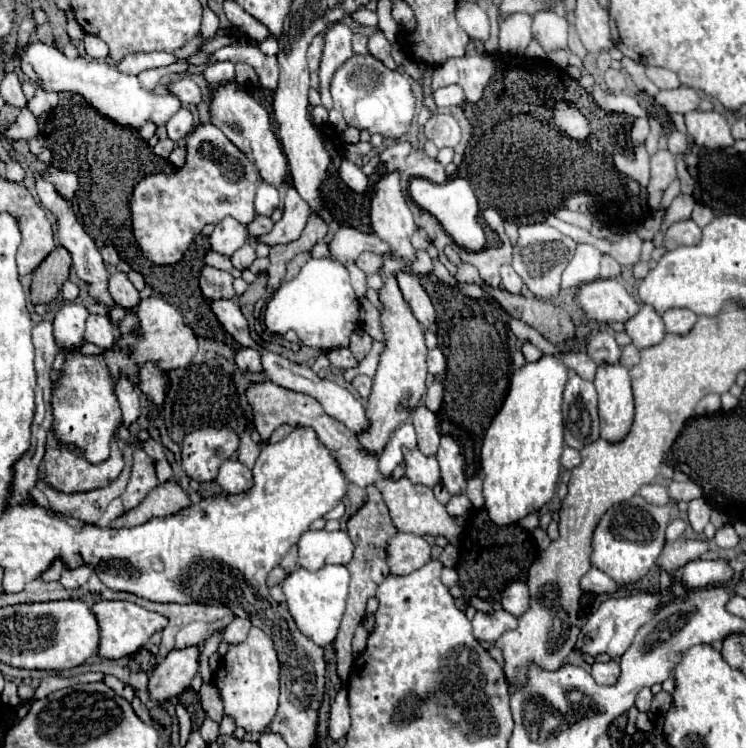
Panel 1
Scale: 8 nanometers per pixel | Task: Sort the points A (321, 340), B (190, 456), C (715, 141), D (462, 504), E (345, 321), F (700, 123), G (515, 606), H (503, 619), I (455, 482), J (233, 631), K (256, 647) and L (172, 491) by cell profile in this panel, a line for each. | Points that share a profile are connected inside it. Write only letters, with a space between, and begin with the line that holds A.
A E
B
C F
D
G
H
I
J
K
L

